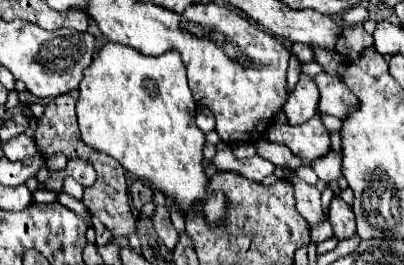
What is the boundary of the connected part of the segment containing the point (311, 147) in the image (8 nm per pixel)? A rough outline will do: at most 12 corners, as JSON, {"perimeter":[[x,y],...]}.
{"perimeter":[[319,115],[301,125],[273,125],[269,139],[303,159],[295,174],[311,185],[309,163],[331,147]]}

